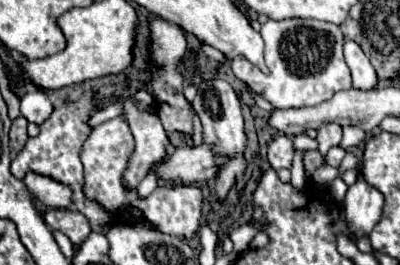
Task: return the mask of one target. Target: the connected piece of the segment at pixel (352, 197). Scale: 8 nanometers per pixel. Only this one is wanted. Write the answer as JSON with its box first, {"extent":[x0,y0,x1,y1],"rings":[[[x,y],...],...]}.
{"extent":[344,178,384,238],"rings":[[[358,178],[346,192],[344,198],[344,210],[350,232],[360,238],[362,234],[370,234],[372,228],[378,224],[382,216],[384,196],[380,196],[380,190],[372,188],[364,178]]]}

